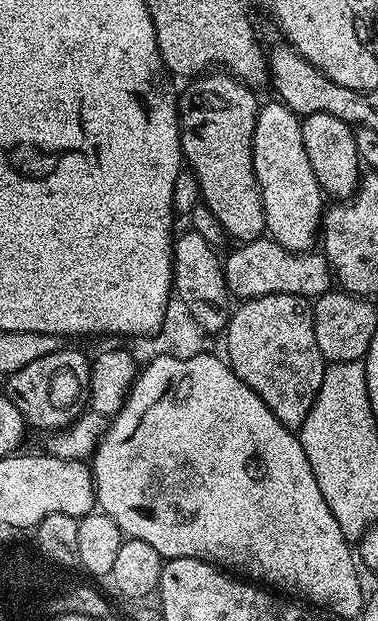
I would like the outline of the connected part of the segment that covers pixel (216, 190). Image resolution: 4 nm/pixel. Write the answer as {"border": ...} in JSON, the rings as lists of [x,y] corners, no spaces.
{"border":[[[228,72],[197,76],[179,94],[181,153],[199,180],[201,202],[214,213],[224,233],[238,243],[266,233],[261,189],[253,163],[253,137],[259,101],[252,89]]]}

